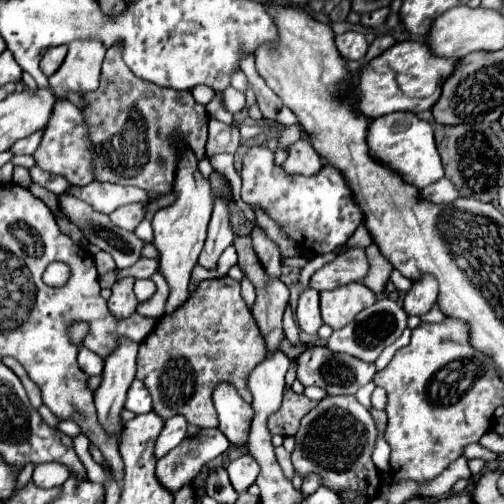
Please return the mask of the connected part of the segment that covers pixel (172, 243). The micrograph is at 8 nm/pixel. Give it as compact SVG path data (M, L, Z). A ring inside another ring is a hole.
M186 150L178 164L176 180L174 180L174 192L178 194L178 198L172 206L160 208L152 218L152 230L154 230L152 244L158 250L158 272L164 276L164 280L168 282L168 288L170 288L168 300L164 306L164 314L160 318L172 316L172 312L176 312L176 308L180 308L188 300L190 274L192 274L192 268L196 266L198 254L206 240L206 228L208 228L208 220L212 214L214 196L212 196L212 188L210 188L208 180L200 176L196 164L198 162L192 156L192 152Z

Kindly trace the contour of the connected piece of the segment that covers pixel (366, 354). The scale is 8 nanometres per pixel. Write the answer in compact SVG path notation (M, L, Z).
M380 298L376 300L370 308L362 310L356 320L352 320L348 326L334 330L332 336L326 340L326 346L332 352L340 352L340 354L348 354L354 356L358 360L366 360L366 362L376 362L376 358L380 356L380 352L392 344L404 330L408 322L408 314L402 310L402 306L398 306L394 300L390 298Z

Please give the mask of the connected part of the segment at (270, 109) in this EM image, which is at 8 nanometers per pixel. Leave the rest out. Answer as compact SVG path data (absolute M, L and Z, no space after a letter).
M248 60L246 64L242 64L242 70L250 82L250 88L256 94L256 104L262 112L262 116L270 122L282 124L282 126L290 126L290 124L298 124L296 116L292 114L292 110L288 106L284 106L284 102L266 86L264 78L256 72L254 68L254 60Z

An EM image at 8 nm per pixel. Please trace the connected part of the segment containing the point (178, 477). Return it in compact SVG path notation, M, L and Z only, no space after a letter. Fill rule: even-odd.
M202 428L196 436L184 438L180 446L158 460L156 476L164 488L176 492L192 482L208 462L224 454L228 446L228 438L218 428Z

